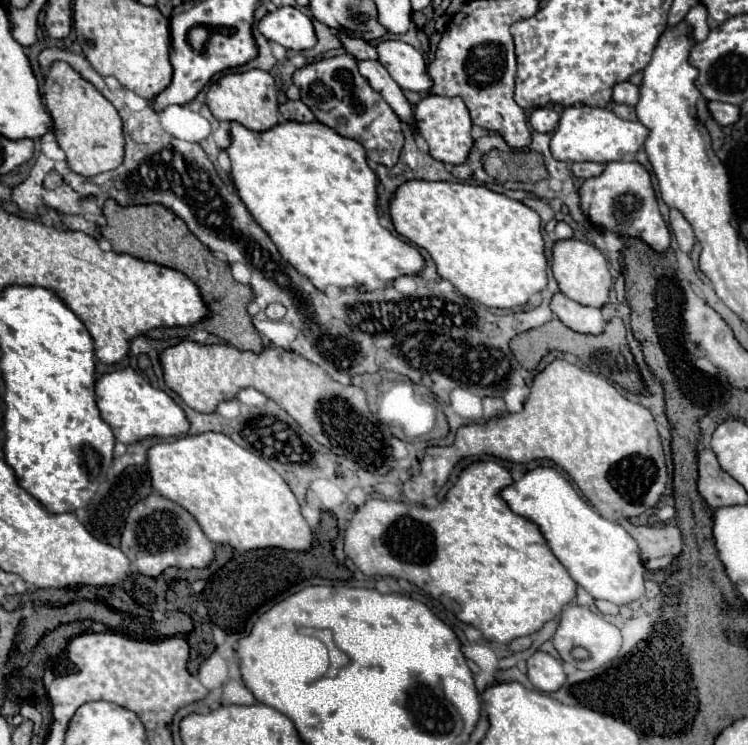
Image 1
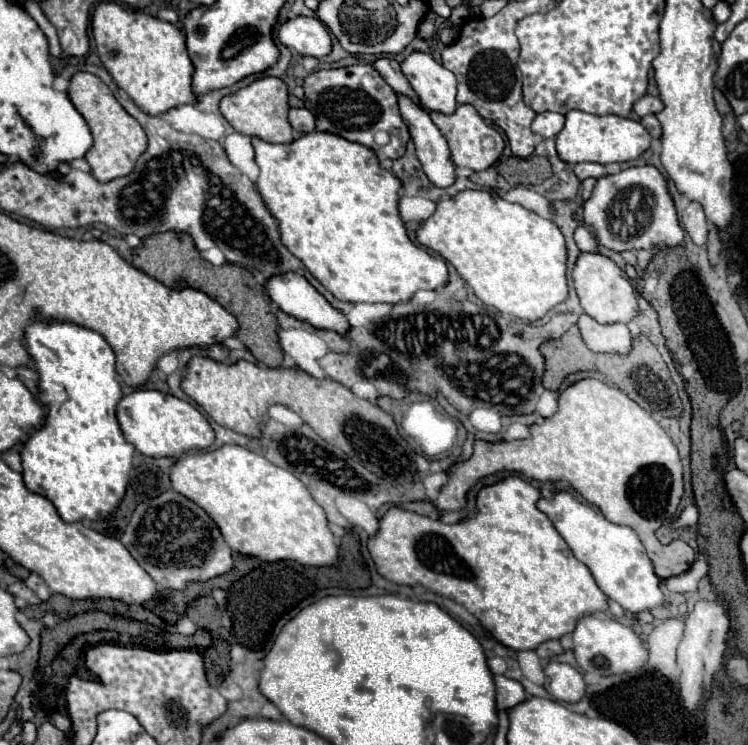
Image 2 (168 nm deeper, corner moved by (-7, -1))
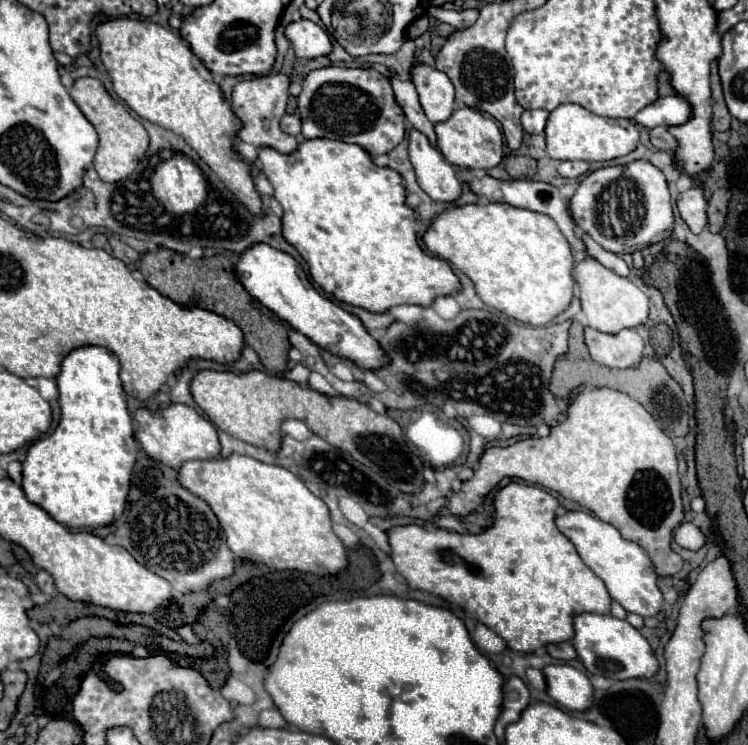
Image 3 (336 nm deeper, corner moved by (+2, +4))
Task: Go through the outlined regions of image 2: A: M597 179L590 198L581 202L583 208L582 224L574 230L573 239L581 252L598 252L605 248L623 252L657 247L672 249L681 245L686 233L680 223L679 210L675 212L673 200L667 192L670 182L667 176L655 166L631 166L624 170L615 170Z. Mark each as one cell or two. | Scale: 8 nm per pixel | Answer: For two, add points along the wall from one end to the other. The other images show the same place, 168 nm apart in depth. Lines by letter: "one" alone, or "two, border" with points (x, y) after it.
A: two, border (582, 222), (593, 234), (599, 248)

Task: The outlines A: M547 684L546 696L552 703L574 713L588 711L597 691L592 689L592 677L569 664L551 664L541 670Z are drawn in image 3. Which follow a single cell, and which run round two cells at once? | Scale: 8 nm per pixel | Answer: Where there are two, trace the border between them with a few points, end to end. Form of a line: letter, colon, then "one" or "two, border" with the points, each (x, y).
A: one

